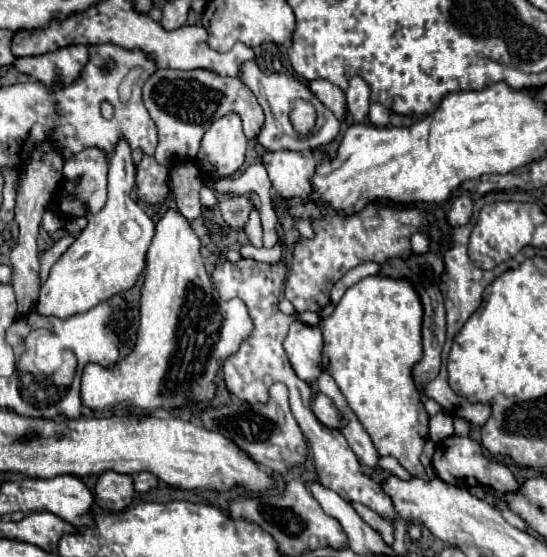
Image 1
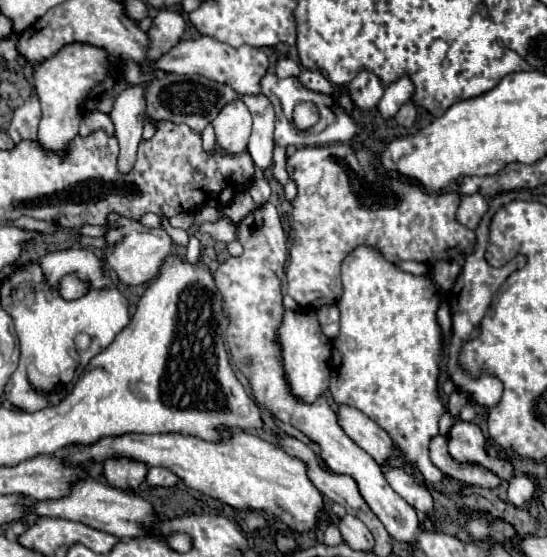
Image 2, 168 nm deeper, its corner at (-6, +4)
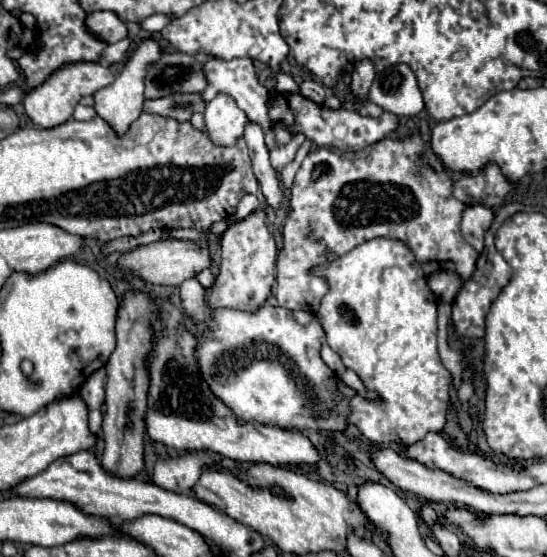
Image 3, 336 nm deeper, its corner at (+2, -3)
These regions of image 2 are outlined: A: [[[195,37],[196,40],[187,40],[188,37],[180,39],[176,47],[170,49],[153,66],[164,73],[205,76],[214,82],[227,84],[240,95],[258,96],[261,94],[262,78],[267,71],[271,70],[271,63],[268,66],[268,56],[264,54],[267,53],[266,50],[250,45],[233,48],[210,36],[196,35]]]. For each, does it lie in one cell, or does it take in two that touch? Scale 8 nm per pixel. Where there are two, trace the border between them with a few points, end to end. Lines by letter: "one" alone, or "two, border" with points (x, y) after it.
A: one

